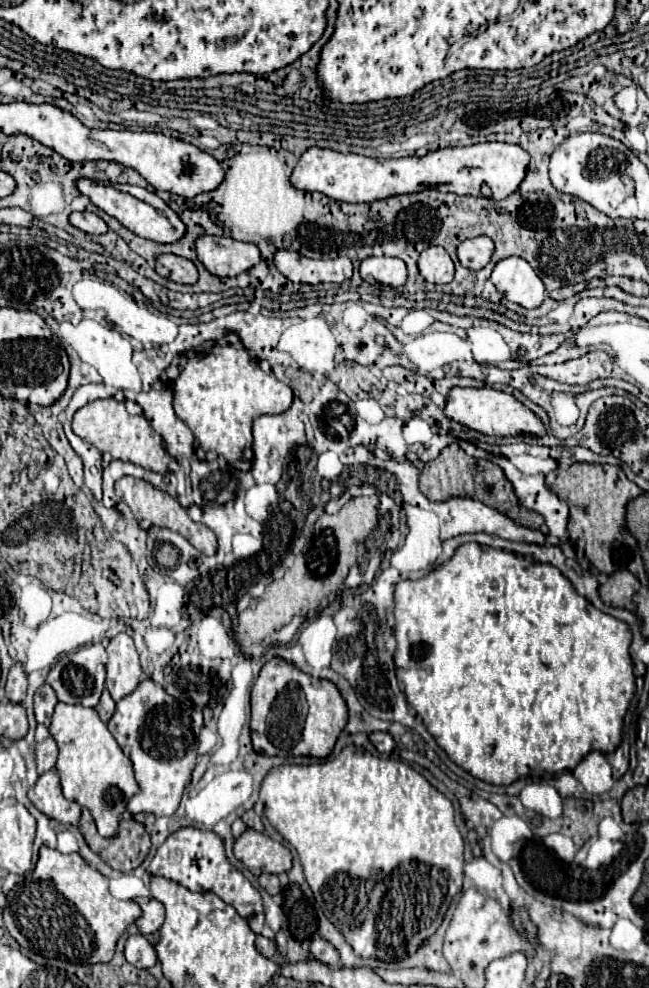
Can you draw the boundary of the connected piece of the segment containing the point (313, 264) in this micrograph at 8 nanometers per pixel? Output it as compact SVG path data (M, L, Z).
M277 249L273 255L273 263L277 269L293 283L343 283L351 277L353 265L347 257L329 259L329 261L315 261L301 257L289 249Z

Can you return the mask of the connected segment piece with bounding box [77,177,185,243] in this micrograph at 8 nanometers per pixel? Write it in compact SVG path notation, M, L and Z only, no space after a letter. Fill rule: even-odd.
M85 177L77 179L77 189L81 195L87 195L93 205L103 209L107 215L119 219L129 231L133 231L135 235L139 235L143 239L153 239L157 243L173 243L173 241L181 239L185 233L185 225L181 223L177 213L163 199L159 199L155 193L151 193L147 189L127 185L127 193L123 193L123 191L115 189L115 185L111 185L111 183L99 183L99 181L91 181Z

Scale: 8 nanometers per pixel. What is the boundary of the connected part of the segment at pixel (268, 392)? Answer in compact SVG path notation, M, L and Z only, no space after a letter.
M215 345L205 357L193 357L173 381L175 415L185 421L205 451L215 451L229 463L243 457L243 449L251 445L253 417L265 413L283 413L291 407L293 391L271 373L265 373L257 361L233 345Z

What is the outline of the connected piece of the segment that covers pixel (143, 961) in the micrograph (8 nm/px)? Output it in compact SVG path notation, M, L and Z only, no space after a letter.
M141 933L131 935L125 943L125 959L139 969L149 969L157 961L155 947Z

